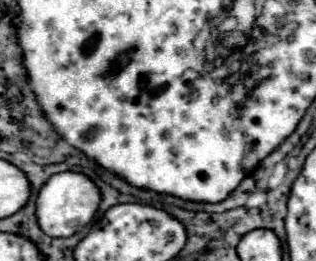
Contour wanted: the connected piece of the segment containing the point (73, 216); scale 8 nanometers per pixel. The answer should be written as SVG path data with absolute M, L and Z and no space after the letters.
M56 173L52 175L36 195L36 219L40 229L50 237L70 237L90 223L100 205L100 191L82 173Z

